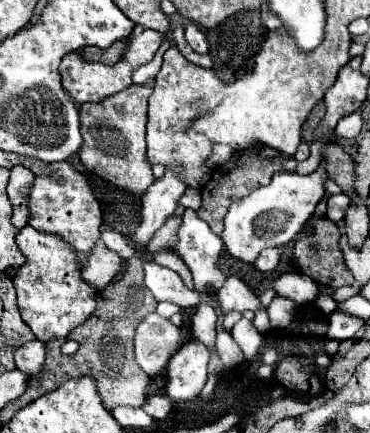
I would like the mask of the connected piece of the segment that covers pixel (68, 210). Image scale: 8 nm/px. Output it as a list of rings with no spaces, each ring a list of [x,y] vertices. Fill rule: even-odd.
[[[69,161],[49,165],[49,175],[35,175],[29,187],[29,225],[41,233],[59,235],[75,251],[87,253],[99,241],[101,207],[89,181]]]

